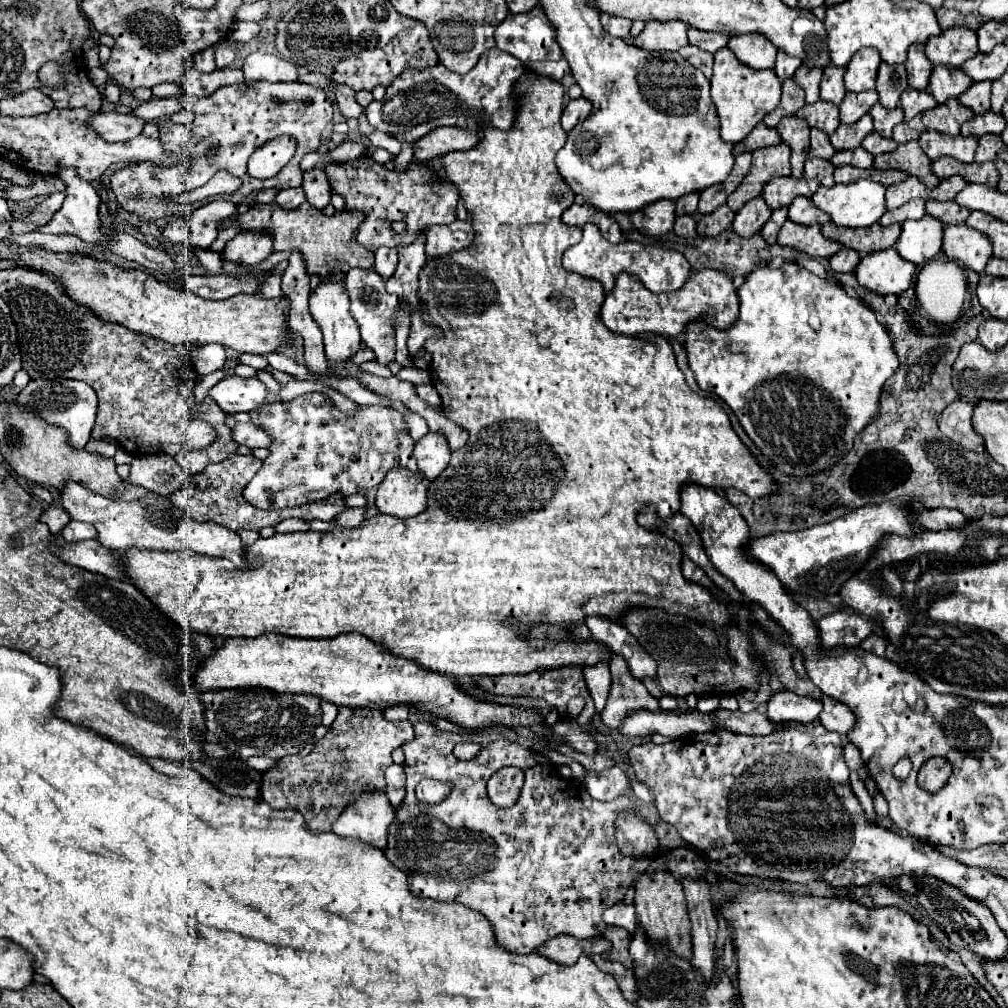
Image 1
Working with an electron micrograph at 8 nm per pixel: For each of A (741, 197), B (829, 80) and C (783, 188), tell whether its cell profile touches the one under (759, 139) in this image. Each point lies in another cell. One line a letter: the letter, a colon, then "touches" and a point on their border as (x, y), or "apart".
A: touches (765, 147)
B: apart
C: apart

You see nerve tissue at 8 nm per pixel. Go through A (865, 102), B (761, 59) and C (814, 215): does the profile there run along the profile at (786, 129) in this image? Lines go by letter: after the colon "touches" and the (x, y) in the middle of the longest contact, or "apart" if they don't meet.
A: apart
B: apart
C: apart

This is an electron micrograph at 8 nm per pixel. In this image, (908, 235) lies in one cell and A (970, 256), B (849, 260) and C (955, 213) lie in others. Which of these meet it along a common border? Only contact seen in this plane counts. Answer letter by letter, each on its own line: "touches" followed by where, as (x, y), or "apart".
A: touches (942, 237)
B: apart
C: touches (936, 218)

